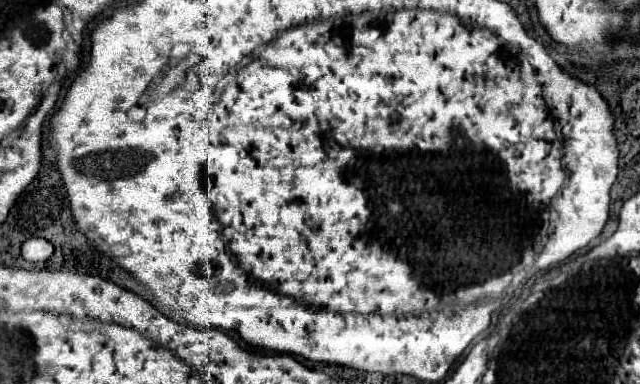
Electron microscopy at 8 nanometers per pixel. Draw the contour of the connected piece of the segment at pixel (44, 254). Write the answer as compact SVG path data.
M30 238L22 244L20 254L26 262L46 262L54 254L54 246L44 238Z

